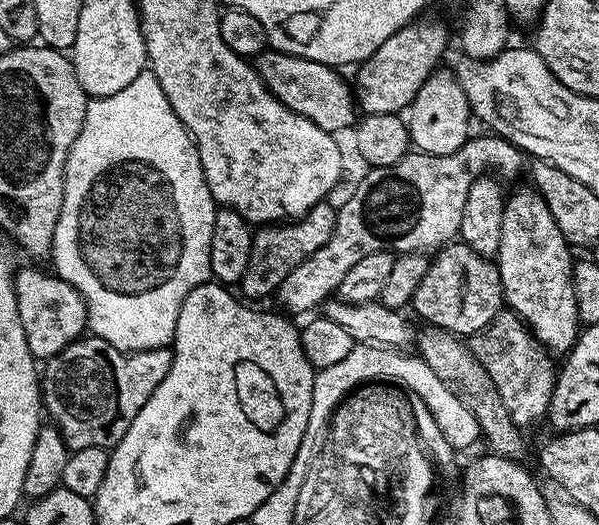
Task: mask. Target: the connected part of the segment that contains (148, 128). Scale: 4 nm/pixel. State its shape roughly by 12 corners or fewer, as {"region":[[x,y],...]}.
{"region":[[150,68],[91,98],[54,273],[162,350],[217,203]]}

